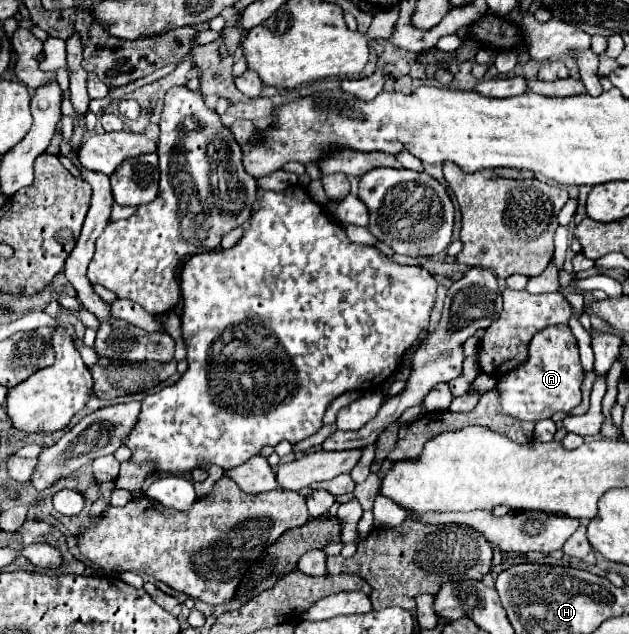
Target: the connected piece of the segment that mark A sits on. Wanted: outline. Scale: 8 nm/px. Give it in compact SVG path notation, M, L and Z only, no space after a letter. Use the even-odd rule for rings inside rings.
M566 324L548 326L536 332L530 340L528 360L498 380L500 404L504 414L508 416L538 422L544 418L552 418L556 412L570 412L572 408L576 408L580 404L580 384L582 368L574 334ZM542 350L546 350L546 354L542 354Z

